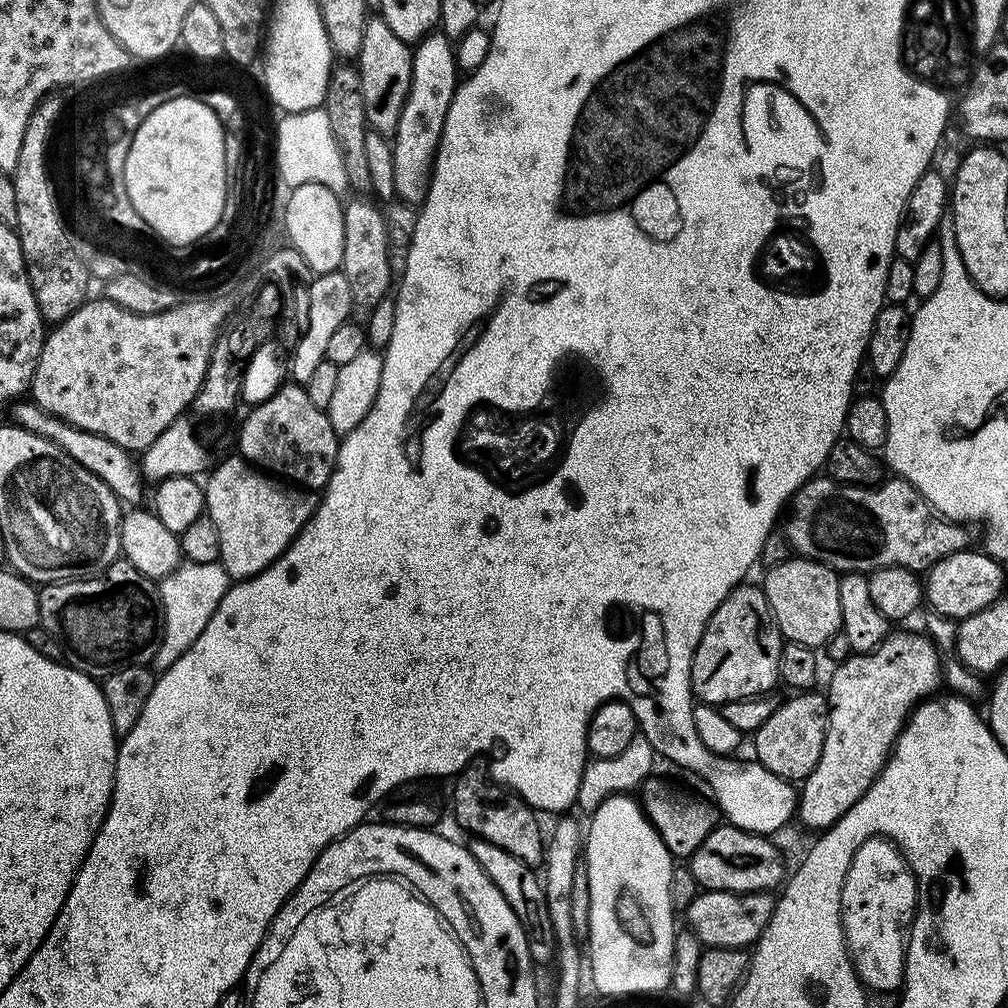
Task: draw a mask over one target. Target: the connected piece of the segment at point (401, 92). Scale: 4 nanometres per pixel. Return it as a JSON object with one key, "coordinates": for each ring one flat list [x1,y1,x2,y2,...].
{"coordinates":[[380,26,371,33,360,67,361,104,366,106,366,120,371,127,380,129,389,138,399,137,400,125,407,115,416,85,416,56,409,48,402,46,394,34]]}

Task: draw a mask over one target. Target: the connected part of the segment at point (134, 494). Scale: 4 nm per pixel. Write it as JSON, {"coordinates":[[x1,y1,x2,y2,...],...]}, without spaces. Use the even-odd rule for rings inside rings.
{"coordinates":[[34,402,24,403,17,403,10,412,10,416,13,416,11,419,19,427,54,442,66,454,70,454,70,458,74,458,74,462,78,462,83,468,90,470,90,474,94,474,102,482,106,482,106,486,110,486,110,490,115,494,121,505,139,505,136,503,144,496,146,481,133,453,127,452,122,446,118,446,118,442,110,442,110,438,75,428,73,424,66,423,59,416,51,416,49,412,43,412]]}

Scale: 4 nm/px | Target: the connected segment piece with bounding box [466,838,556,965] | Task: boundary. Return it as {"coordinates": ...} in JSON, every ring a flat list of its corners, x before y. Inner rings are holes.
{"coordinates":[[479,838,467,841,468,853,476,859,478,866,498,886,502,898,514,910,518,922,522,926,522,934,526,934,526,946,530,950,533,961,537,965,551,961,554,956,556,939,554,938,554,922,550,922,550,906,546,906,546,894,544,893,543,879,538,875,533,865,522,862,522,858,514,858,510,850,502,850,502,846,494,846,494,842,486,842]]}

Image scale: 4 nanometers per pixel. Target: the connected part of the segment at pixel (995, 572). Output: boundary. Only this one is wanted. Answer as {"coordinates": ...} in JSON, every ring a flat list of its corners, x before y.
{"coordinates":[[965,550,955,552,929,568,923,577,924,598,927,607,932,607,948,622,959,622,970,614,978,614,978,610,986,610,1001,595,1000,587,1004,584,1004,568,999,559,988,555,983,550]]}

